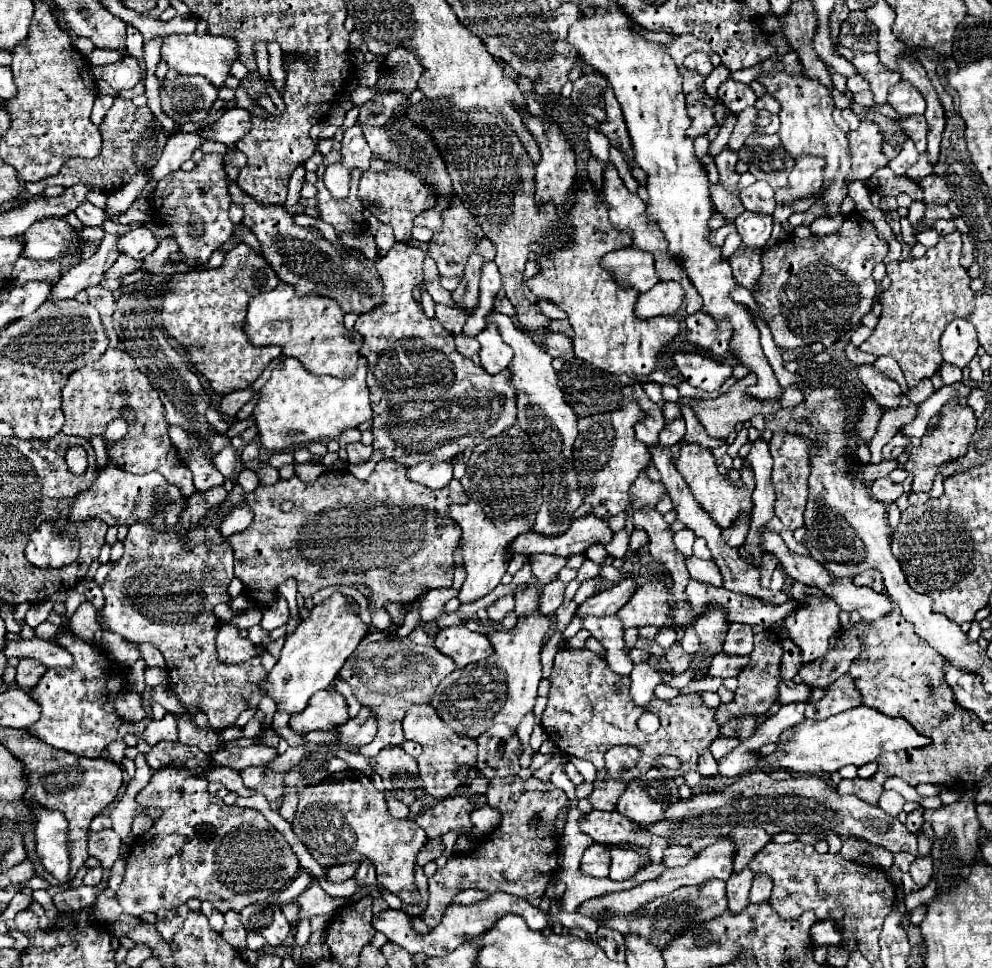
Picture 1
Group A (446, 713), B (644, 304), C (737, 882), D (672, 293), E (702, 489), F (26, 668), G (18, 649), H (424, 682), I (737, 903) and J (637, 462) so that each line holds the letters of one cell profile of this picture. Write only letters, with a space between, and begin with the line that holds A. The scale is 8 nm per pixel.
A
B D
C I
E
F
G
H
J

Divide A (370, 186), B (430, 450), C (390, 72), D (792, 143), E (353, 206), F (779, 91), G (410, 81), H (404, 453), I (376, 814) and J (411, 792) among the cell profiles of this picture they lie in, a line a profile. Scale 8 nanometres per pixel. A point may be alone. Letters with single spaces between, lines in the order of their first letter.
A
B H
C G
D F
E
I
J

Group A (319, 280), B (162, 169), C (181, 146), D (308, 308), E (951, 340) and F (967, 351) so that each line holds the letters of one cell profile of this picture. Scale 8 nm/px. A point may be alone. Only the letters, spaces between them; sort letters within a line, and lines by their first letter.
A
B C
D
E F

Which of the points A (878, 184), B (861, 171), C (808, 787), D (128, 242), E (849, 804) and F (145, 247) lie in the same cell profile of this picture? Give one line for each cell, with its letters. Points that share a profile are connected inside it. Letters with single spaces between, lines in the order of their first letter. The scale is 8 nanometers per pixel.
A
B
C E
D F

